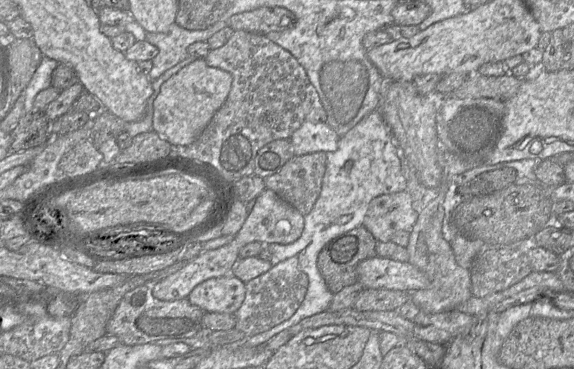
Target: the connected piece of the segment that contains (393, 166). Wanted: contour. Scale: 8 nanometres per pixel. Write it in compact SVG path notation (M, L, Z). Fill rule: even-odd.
M380 110L364 117L354 128L339 140L339 147L327 153L327 167L320 195L311 210L304 217L304 230L295 242L290 244L264 244L272 254L272 265L296 257L300 269L308 277L308 289L298 310L286 321L258 335L248 337L244 345L263 346L279 333L290 329L305 318L328 310L334 294L328 289L317 267L322 248L336 237L363 225L370 201L380 195L397 193L407 189L399 148L385 123Z

